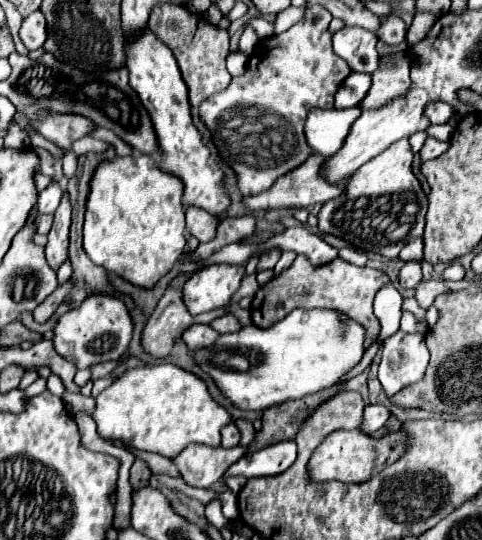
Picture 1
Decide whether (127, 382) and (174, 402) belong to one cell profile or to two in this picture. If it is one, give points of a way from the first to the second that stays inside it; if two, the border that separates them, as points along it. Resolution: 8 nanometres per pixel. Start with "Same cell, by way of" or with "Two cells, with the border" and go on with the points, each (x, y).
Same cell, by way of (150, 393)

